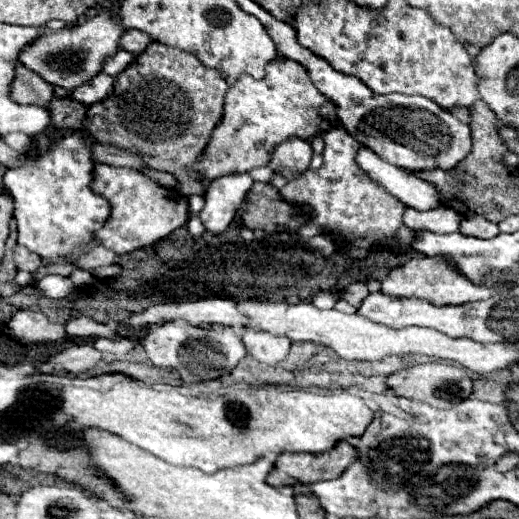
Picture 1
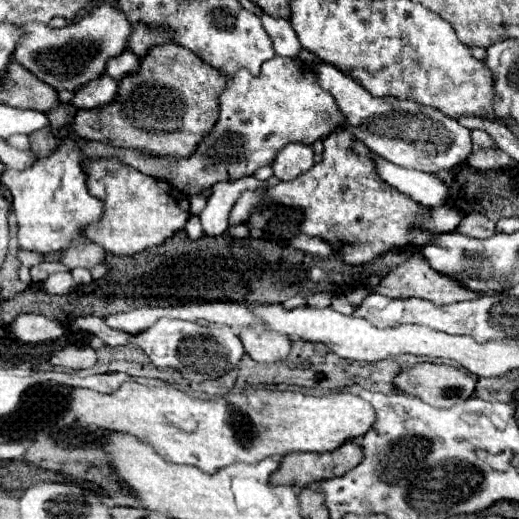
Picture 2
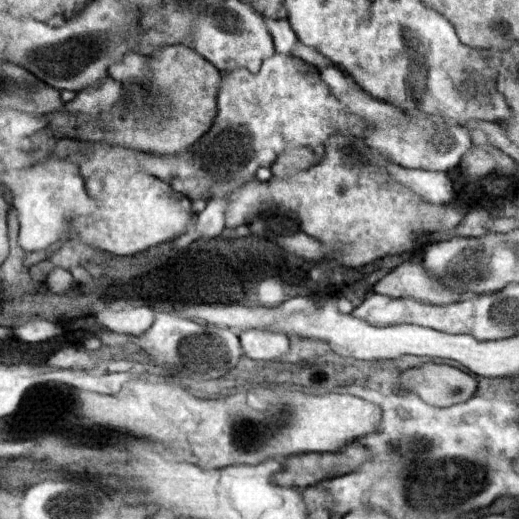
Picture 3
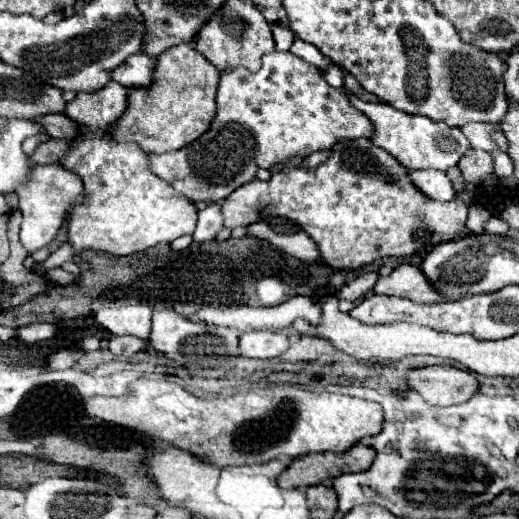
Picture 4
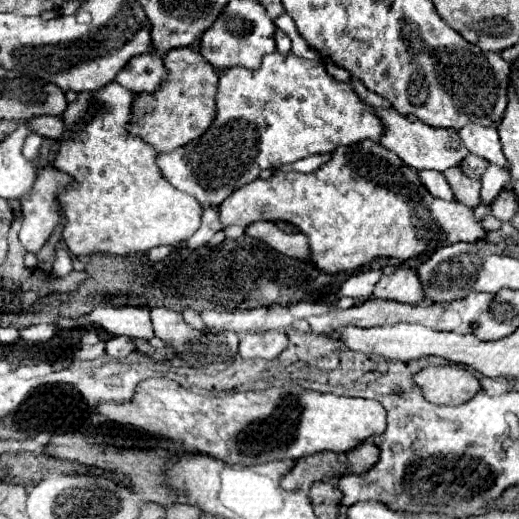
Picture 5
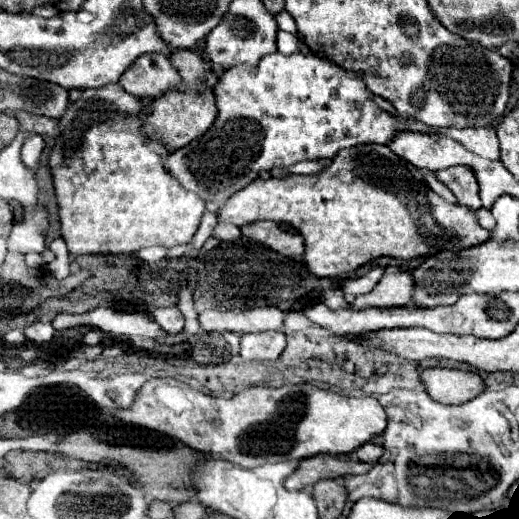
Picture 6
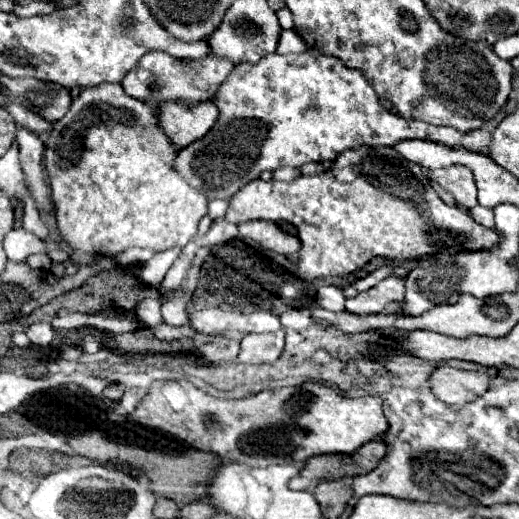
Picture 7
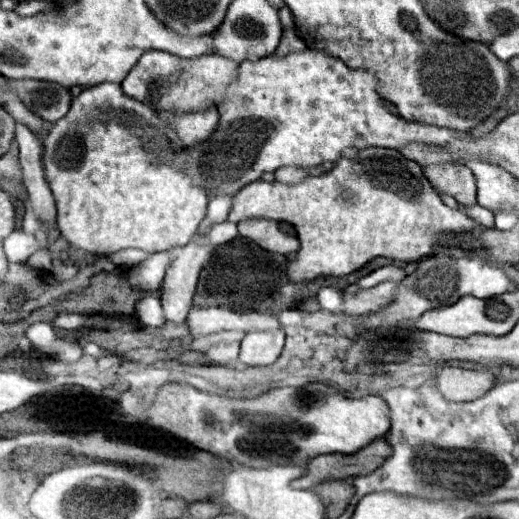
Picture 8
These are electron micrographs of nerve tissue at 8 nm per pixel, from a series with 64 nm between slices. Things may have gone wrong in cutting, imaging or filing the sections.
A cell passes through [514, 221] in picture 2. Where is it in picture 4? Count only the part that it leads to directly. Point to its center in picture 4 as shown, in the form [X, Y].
[496, 225]

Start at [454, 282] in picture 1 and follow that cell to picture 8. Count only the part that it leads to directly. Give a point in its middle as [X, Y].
[367, 301]

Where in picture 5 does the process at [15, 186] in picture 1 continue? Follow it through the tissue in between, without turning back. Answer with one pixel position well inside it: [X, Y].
[40, 212]

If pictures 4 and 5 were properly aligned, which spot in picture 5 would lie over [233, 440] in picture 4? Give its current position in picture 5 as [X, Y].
[233, 440]

